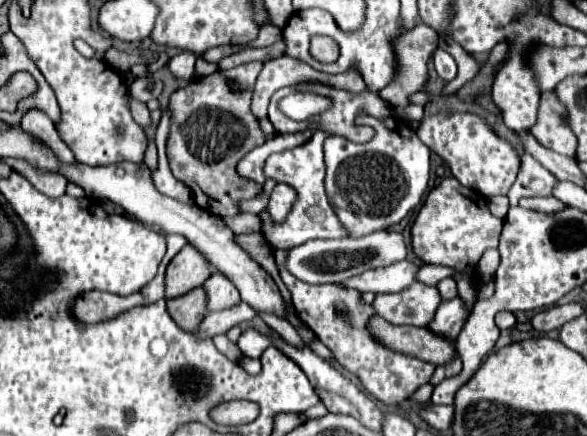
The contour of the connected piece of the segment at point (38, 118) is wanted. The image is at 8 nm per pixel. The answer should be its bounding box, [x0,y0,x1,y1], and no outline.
[21,111,75,163]

